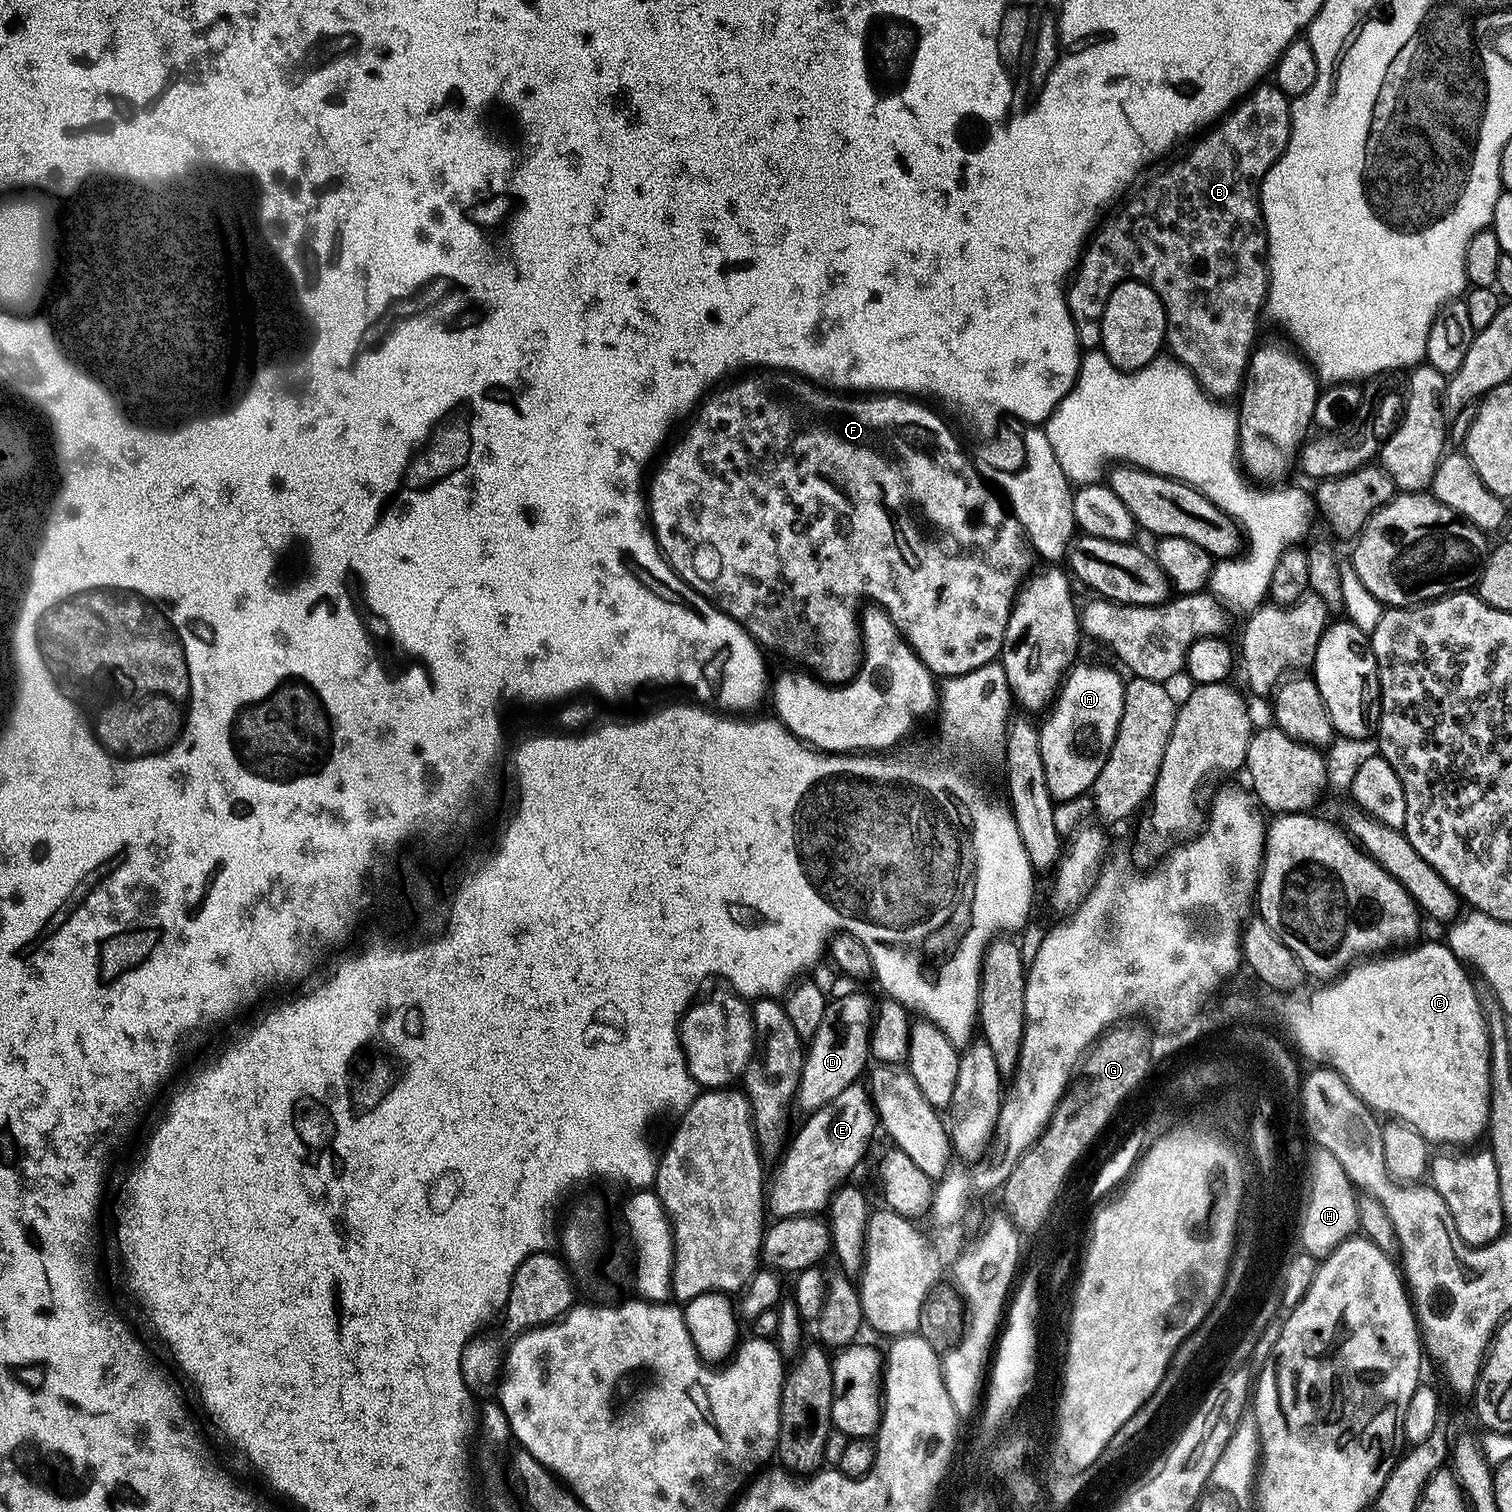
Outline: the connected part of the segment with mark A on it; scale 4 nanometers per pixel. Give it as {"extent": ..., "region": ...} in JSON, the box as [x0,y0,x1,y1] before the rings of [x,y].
{"extent":[1040,662,1125,801],"region":[[[1077,662],[1072,665],[1064,677],[1060,691],[1050,711],[1043,717],[1040,729],[1040,753],[1042,754],[1042,770],[1045,771],[1046,786],[1053,801],[1072,800],[1091,789],[1098,774],[1105,766],[1111,747],[1114,746],[1115,736],[1118,734],[1119,723],[1122,722],[1124,710],[1125,677],[1120,677],[1112,668],[1104,664],[1083,664]]]}

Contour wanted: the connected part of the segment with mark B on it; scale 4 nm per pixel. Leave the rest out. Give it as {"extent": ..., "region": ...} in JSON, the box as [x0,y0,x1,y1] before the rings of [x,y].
{"extent":[1066,83,1292,398],"region":[[[1261,83],[1253,88],[1244,99],[1236,101],[1224,113],[1219,122],[1211,125],[1199,138],[1193,139],[1190,144],[1192,149],[1189,152],[1182,153],[1177,160],[1169,159],[1167,161],[1169,164],[1165,168],[1153,167],[1151,169],[1153,172],[1150,173],[1151,171],[1149,171],[1119,201],[1118,206],[1113,207],[1105,215],[1102,223],[1092,233],[1080,257],[1079,265],[1066,288],[1068,293],[1068,309],[1076,327],[1076,337],[1080,339],[1081,349],[1092,350],[1101,343],[1100,323],[1103,321],[1103,311],[1106,310],[1107,299],[1110,298],[1114,288],[1124,280],[1140,280],[1157,292],[1158,298],[1161,299],[1165,306],[1165,314],[1168,319],[1167,351],[1172,351],[1169,353],[1195,376],[1196,381],[1200,383],[1201,388],[1209,396],[1213,398],[1228,398],[1224,396],[1233,395],[1232,397],[1235,397],[1241,391],[1248,370],[1248,361],[1252,359],[1254,345],[1257,343],[1256,327],[1260,324],[1260,316],[1262,320],[1262,313],[1265,311],[1268,299],[1268,235],[1264,225],[1264,215],[1260,209],[1260,184],[1264,180],[1264,175],[1274,166],[1276,159],[1286,150],[1291,133],[1292,114],[1289,97],[1285,96],[1279,88],[1271,83]]]}

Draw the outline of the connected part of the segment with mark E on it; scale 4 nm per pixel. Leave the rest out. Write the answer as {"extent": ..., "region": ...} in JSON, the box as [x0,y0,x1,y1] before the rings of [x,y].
{"extent":[766,1082,878,1218],"region":[[[860,1082],[846,1086],[836,1098],[807,1118],[809,1120],[797,1130],[784,1161],[773,1176],[771,1173],[766,1188],[766,1208],[776,1218],[823,1213],[836,1189],[859,1166],[860,1159],[868,1152],[872,1135],[878,1132],[873,1097]]]}

